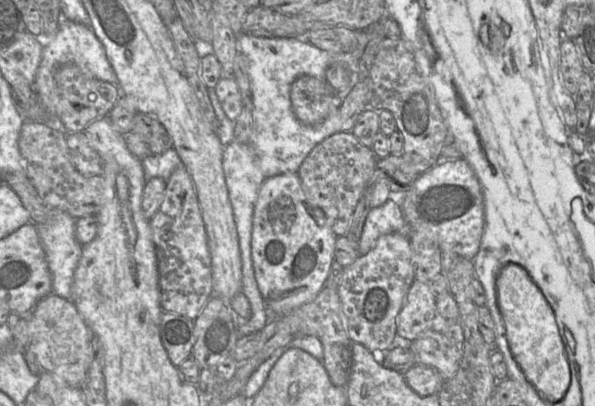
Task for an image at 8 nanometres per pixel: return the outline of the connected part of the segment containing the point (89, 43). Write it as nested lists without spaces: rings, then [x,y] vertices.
[[[62,18],[57,34],[52,41],[43,47],[41,63],[33,84],[35,94],[49,116],[48,120],[44,122],[50,127],[57,129],[62,129],[62,125],[56,116],[57,87],[54,74],[59,66],[67,63],[76,65],[86,76],[109,82],[119,87],[117,75],[107,58],[105,48],[90,25],[84,25]]]

